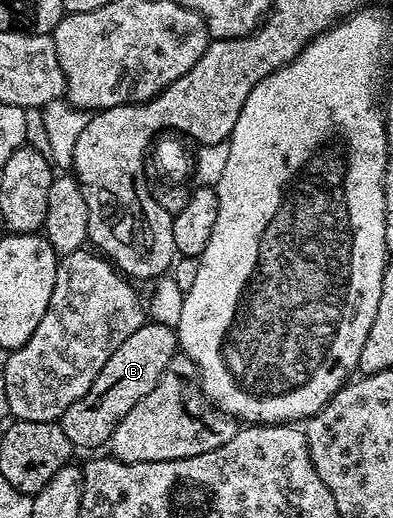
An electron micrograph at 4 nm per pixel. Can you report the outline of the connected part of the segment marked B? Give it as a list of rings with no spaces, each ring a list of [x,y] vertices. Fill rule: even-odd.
[[[144,323],[104,363],[104,367],[96,375],[92,387],[72,407],[62,413],[60,424],[64,435],[70,440],[71,446],[78,449],[98,449],[109,442],[116,423],[132,408],[141,397],[162,377],[169,367],[172,358],[179,352],[178,334],[166,323]]]

